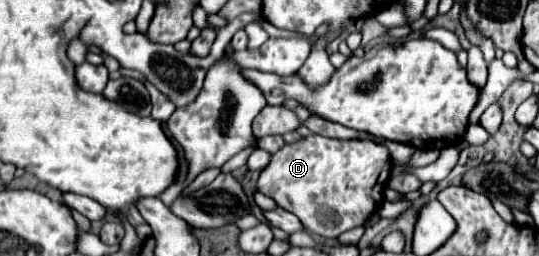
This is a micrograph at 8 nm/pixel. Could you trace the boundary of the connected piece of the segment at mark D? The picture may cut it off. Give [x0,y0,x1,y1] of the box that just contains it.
[257,135,391,239]

